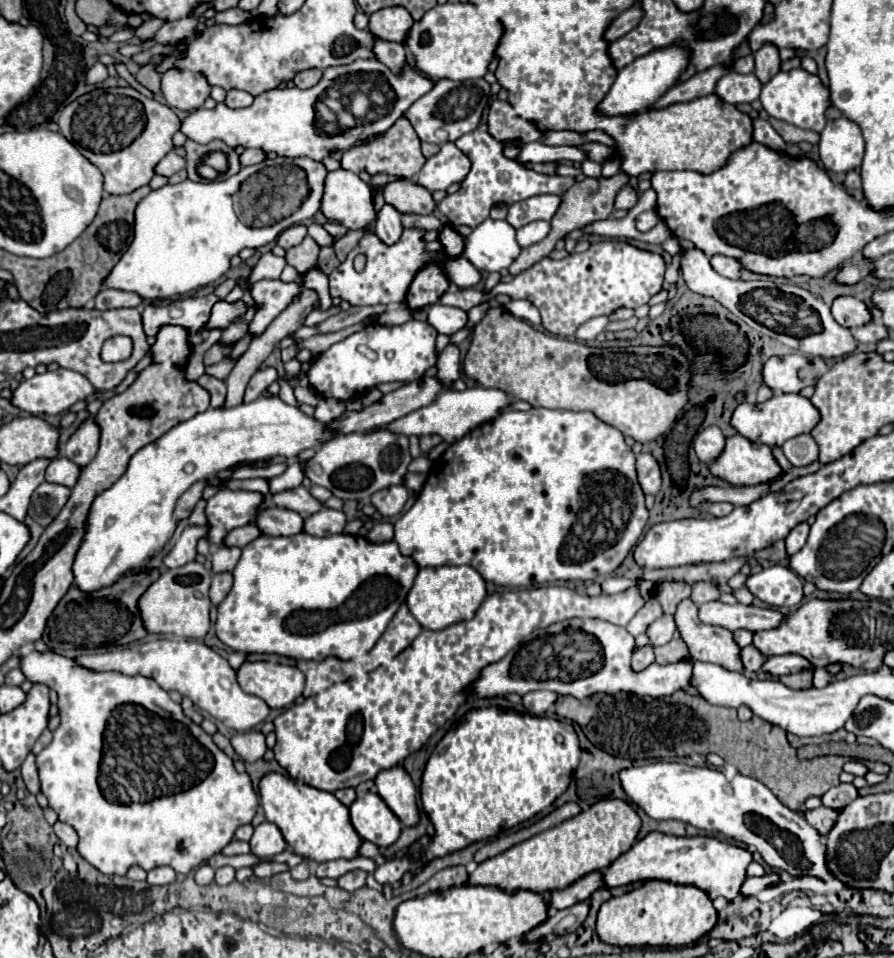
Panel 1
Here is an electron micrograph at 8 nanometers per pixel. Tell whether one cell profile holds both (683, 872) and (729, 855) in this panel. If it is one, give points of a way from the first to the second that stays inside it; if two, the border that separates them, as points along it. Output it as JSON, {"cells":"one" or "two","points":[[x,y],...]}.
{"cells":"one","points":[[706,872]]}

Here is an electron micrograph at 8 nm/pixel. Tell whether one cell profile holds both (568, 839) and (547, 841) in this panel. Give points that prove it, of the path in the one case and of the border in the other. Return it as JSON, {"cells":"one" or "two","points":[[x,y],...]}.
{"cells":"one","points":[[551,844]]}

